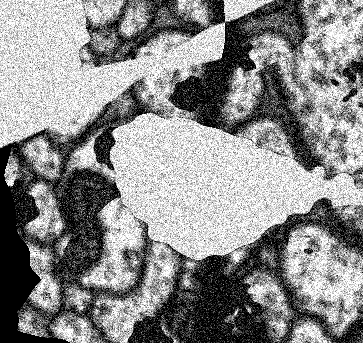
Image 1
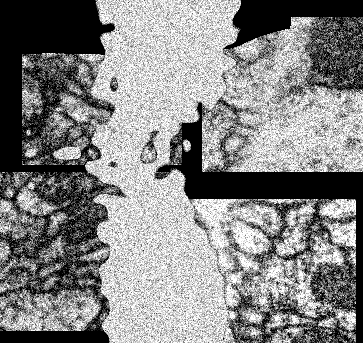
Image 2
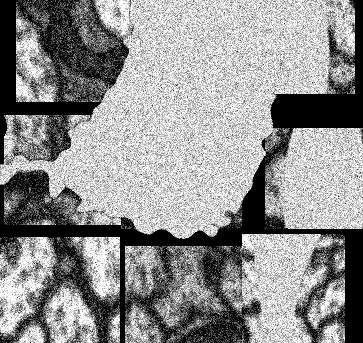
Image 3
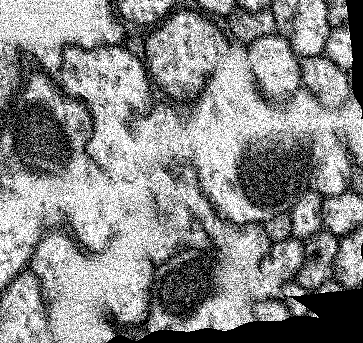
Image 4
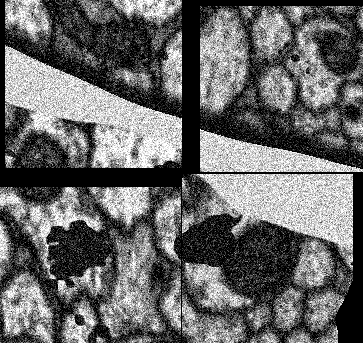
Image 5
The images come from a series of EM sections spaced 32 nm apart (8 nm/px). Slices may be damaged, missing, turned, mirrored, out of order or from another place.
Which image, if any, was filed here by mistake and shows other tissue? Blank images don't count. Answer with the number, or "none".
2

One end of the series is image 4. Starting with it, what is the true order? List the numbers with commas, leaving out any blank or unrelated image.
4, 3, 5, 1

